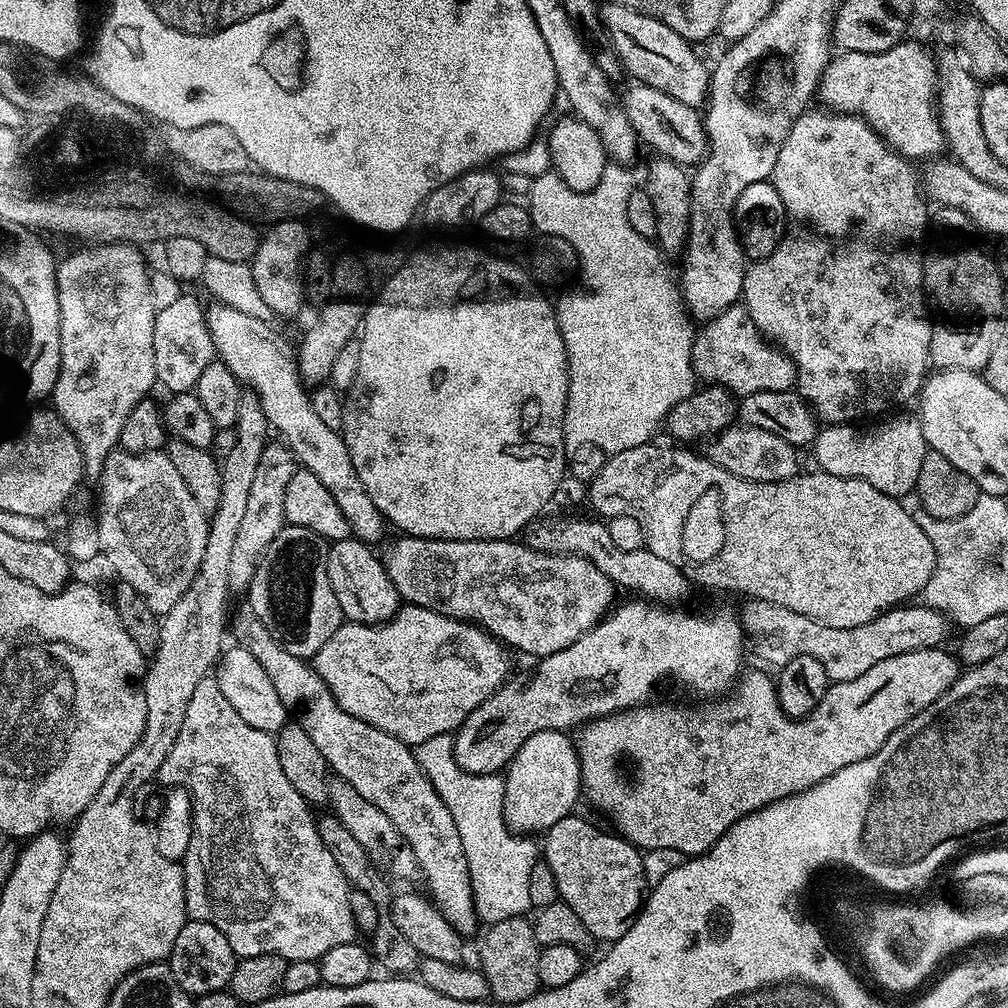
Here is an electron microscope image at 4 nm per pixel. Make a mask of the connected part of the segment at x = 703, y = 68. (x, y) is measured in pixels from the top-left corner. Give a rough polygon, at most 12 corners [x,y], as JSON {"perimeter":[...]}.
{"perimeter":[[599,5],[633,81],[697,110],[710,68],[659,15]]}

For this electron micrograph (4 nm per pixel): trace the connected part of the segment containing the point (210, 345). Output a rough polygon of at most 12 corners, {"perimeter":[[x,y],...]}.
{"perimeter":[[176,296],[156,313],[156,379],[192,392],[217,359],[205,305]]}

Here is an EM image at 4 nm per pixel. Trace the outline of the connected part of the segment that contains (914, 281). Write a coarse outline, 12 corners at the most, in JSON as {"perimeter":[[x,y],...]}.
{"perimeter":[[805,110],[754,326],[827,424],[915,401],[933,321],[918,168]]}

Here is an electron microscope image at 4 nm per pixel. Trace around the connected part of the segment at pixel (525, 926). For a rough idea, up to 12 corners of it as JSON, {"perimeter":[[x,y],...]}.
{"perimeter":[[531,919],[487,925],[478,968],[504,1006],[541,991]]}

